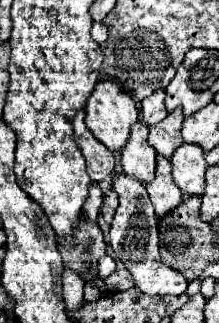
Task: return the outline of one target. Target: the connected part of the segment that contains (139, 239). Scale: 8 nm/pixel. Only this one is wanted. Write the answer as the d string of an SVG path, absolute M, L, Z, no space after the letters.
M115 176L113 188L119 194L119 208L109 228L109 244L115 252L115 258L119 258L125 264L125 268L131 272L135 280L135 286L143 294L159 294L159 296L185 294L189 284L187 278L181 272L165 266L159 258L159 224L151 200L147 198L145 186L135 178Z

